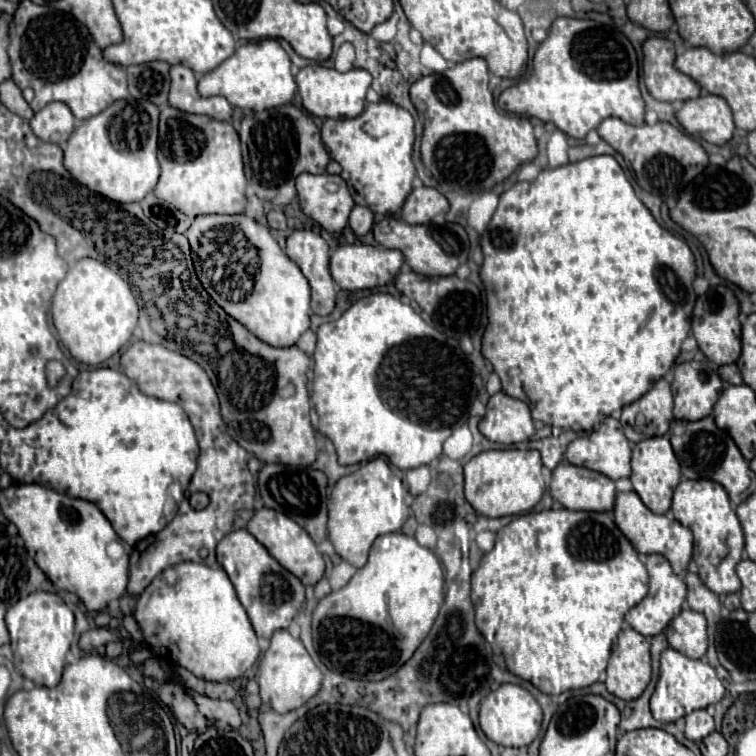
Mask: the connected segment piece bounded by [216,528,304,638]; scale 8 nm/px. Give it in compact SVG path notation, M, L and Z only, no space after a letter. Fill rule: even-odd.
M244 528L226 534L216 546L216 556L218 562L224 566L228 578L232 580L256 634L262 638L270 638L276 630L288 628L290 620L298 614L300 606L304 604L302 582L286 568L282 568L268 554L268 550Z

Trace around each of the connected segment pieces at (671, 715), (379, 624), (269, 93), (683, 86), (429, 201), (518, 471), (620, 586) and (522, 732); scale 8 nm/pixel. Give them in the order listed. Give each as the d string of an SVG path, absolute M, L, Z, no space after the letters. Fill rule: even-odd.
M666 648L660 656L660 678L650 700L652 716L658 722L676 722L678 718L690 714L692 710L706 708L720 702L724 696L724 684L716 676L714 668L702 660L688 658L674 648Z
M402 528L376 538L366 566L356 570L344 588L324 596L314 610L312 638L322 662L332 672L344 674L352 680L384 680L392 676L404 662L410 660L414 650L428 636L444 602L442 588L444 574L432 550L420 546L412 536L402 534Z
M258 40L238 46L230 58L204 74L198 80L198 90L204 98L224 96L234 108L260 112L290 102L296 92L296 82L290 72L290 58L278 40Z
M648 38L642 44L642 74L648 92L656 100L684 102L700 96L700 86L674 68L674 44L666 38Z
M414 188L402 206L402 220L408 224L428 224L434 216L444 214L448 210L448 200L436 188Z
M486 450L464 464L464 496L472 508L490 518L532 510L544 494L542 460L538 450Z
M550 508L550 510L544 510L544 512L536 512L536 514L530 512L530 514L522 514L522 516L514 518L508 526L504 526L504 530L502 530L502 534L496 542L502 544L502 550L504 550L502 556L504 558L494 558L490 562L480 560L480 566L484 566L484 572L480 574L480 570L478 570L478 572L472 574L472 602L474 602L474 608L476 608L476 626L492 646L493 652L504 656L504 662L506 662L506 666L512 674L532 682L544 694L558 696L566 690L586 688L586 686L598 682L600 674L606 670L606 664L608 664L608 658L610 658L610 652L612 652L612 644L614 644L614 640L616 640L616 636L622 628L624 614L632 606L636 606L648 592L646 568L638 560L638 552L632 548L628 538L614 524L612 514L608 514L608 512L572 512L572 510L566 510L566 508L556 508L556 510Z
M502 684L492 690L480 704L480 728L500 746L528 746L542 726L542 710L528 690L516 684Z

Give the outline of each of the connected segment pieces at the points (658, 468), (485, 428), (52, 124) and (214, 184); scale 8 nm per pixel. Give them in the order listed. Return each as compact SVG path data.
M656 436L642 440L634 444L632 448L632 486L634 492L640 496L640 500L654 512L654 514L666 514L672 504L672 494L674 488L680 482L680 464L672 452L670 440L666 436Z
M504 392L490 396L486 414L478 424L480 432L500 444L520 444L534 434L534 422L528 404L510 398Z
M50 102L32 116L30 126L32 126L32 132L40 140L54 142L64 148L68 136L72 134L74 126L76 126L76 118L72 116L72 112L66 104Z
M176 108L160 112L160 180L154 190L158 198L176 206L180 212L196 218L200 214L242 214L246 204L246 176L238 132L230 122L218 122L208 116L186 114Z

